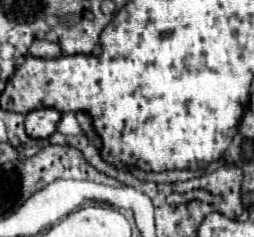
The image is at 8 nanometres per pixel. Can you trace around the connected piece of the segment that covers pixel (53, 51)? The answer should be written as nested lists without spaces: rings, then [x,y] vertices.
[[[34,40],[34,44],[30,46],[30,54],[38,58],[56,58],[60,56],[60,46],[48,40]]]

